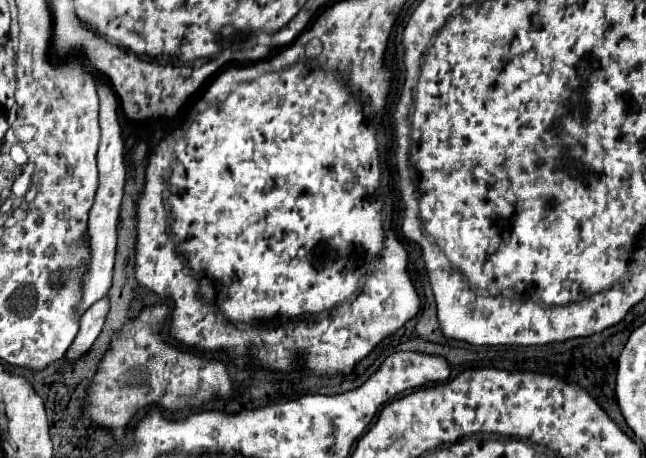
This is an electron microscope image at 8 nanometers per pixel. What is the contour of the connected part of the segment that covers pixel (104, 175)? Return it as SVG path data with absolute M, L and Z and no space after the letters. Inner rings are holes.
M99 82L97 84L101 110L99 110L99 124L101 124L101 142L97 152L97 166L99 166L99 190L93 202L93 210L89 212L89 246L91 246L91 264L85 272L85 288L83 288L83 302L79 304L77 314L81 316L91 304L101 300L109 288L111 288L111 276L113 276L113 264L115 264L115 244L117 244L117 220L119 220L119 208L121 208L121 196L125 186L125 162L123 162L123 138L121 138L121 126L117 120L117 100L113 90Z

